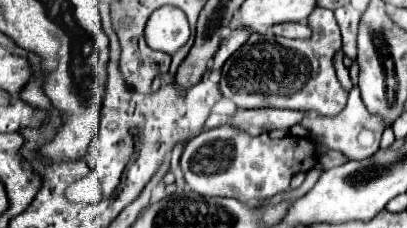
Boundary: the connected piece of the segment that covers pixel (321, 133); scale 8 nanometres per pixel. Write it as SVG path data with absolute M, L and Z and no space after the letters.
M352 86L348 104L336 118L324 118L318 114L312 114L308 118L308 114L306 114L306 118L302 118L302 122L300 122L300 126L304 126L310 132L312 140L324 142L330 150L340 150L352 160L362 160L380 148L380 136L388 124L384 122L384 118L380 118L380 114L368 114L368 108L364 106L364 102L360 98L360 88Z

